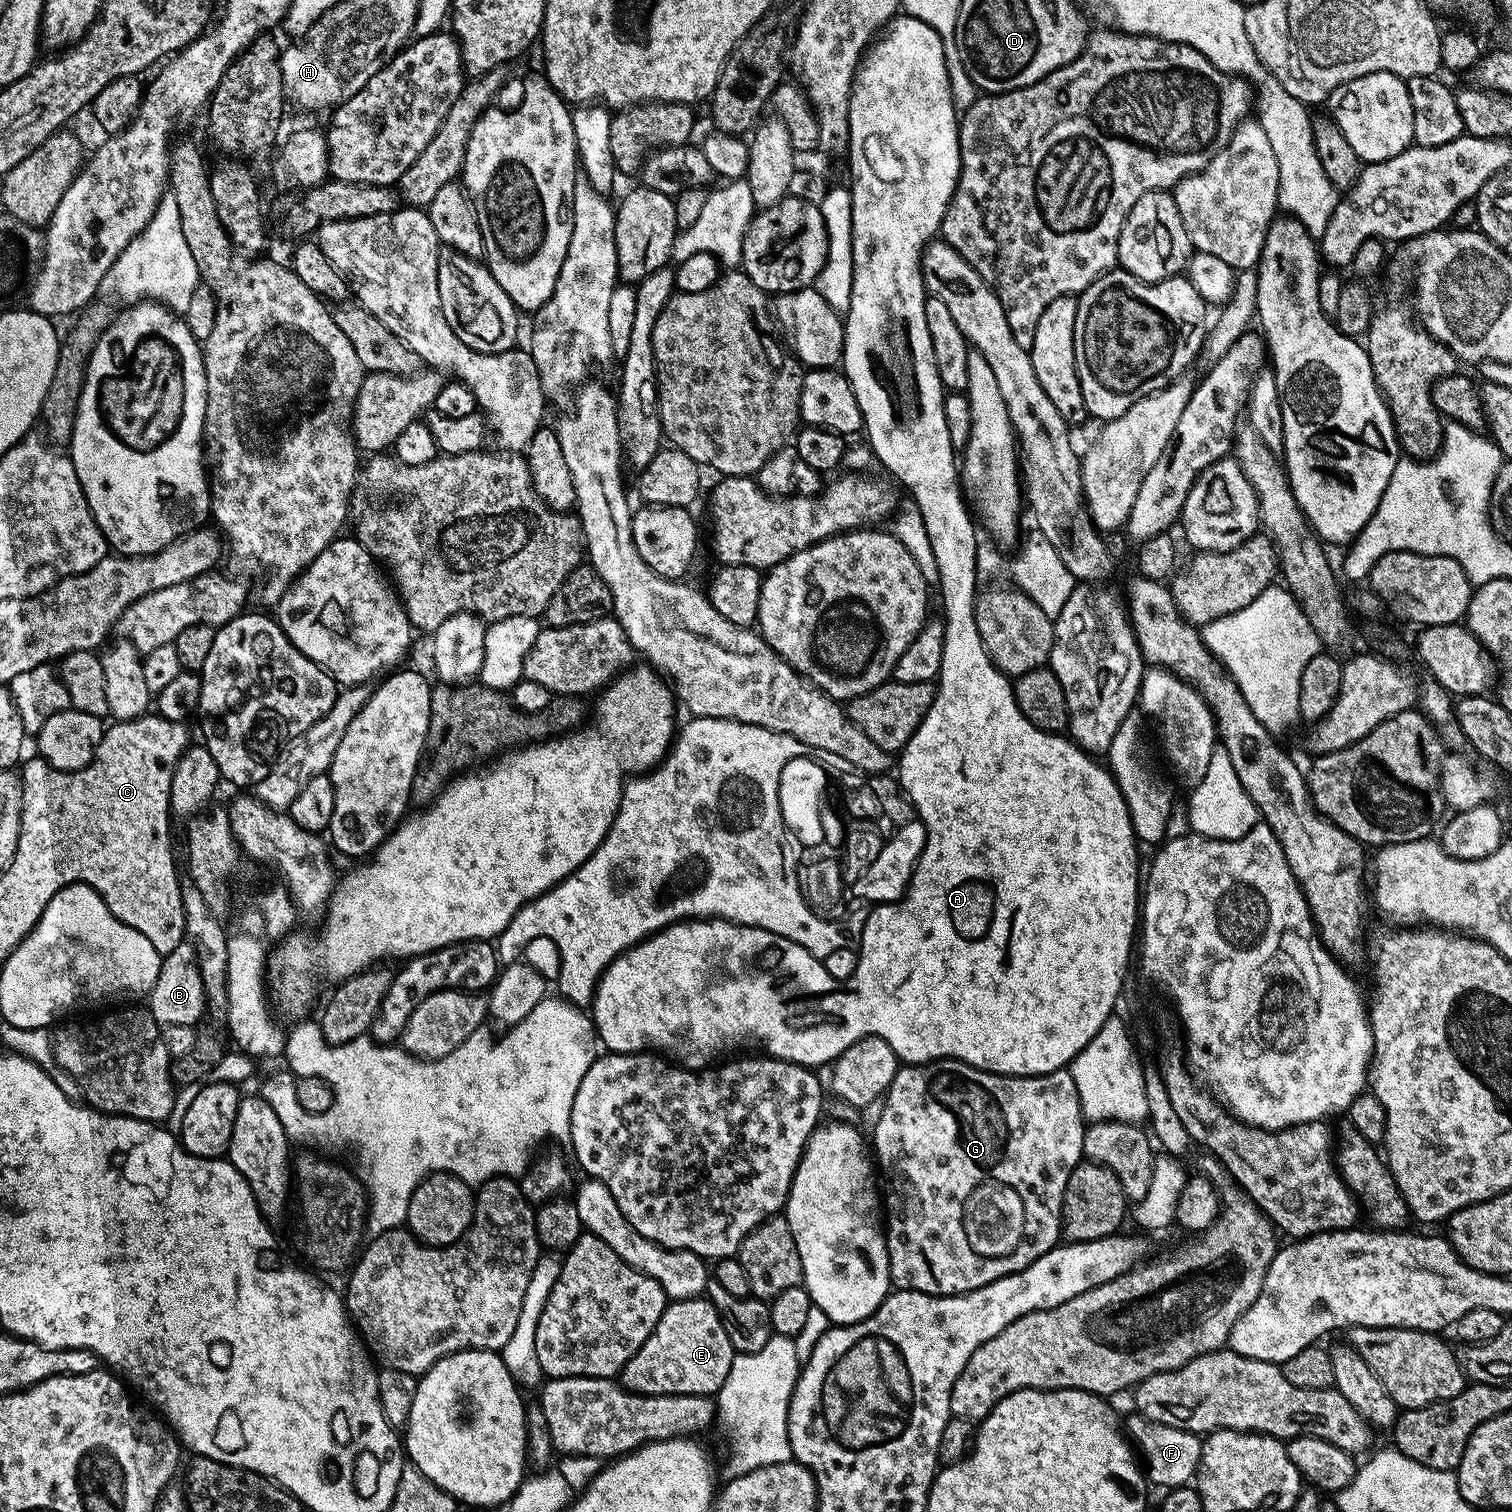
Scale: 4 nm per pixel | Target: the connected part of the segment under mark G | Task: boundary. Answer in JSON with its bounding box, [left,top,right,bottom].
[874,1060,1086,1296]

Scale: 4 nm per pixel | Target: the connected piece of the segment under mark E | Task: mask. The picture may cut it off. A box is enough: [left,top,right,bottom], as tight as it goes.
[618,1298,734,1396]

